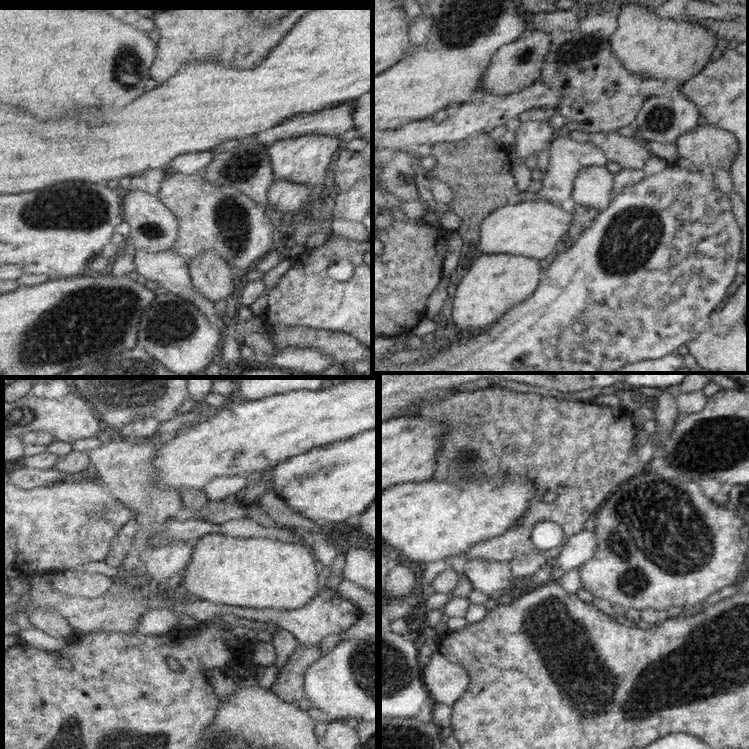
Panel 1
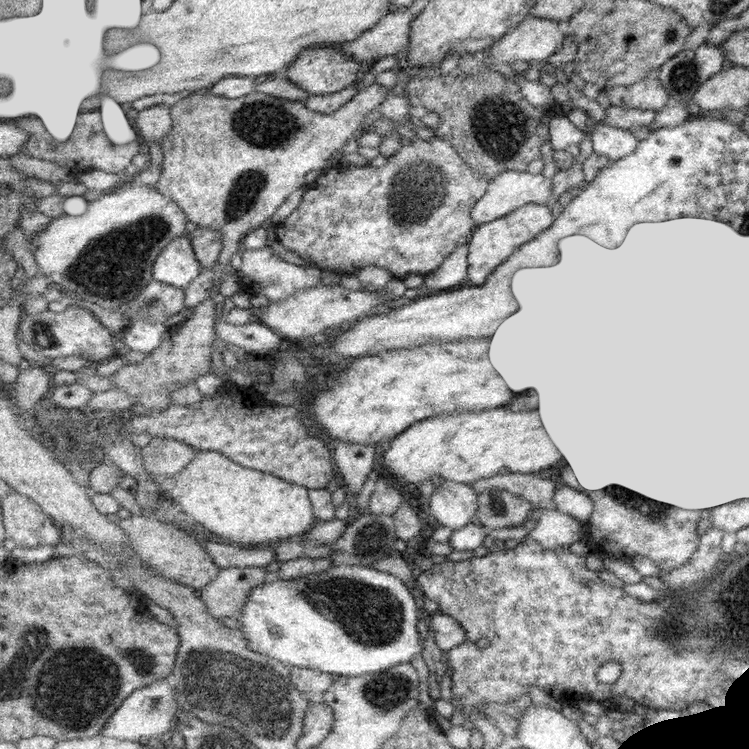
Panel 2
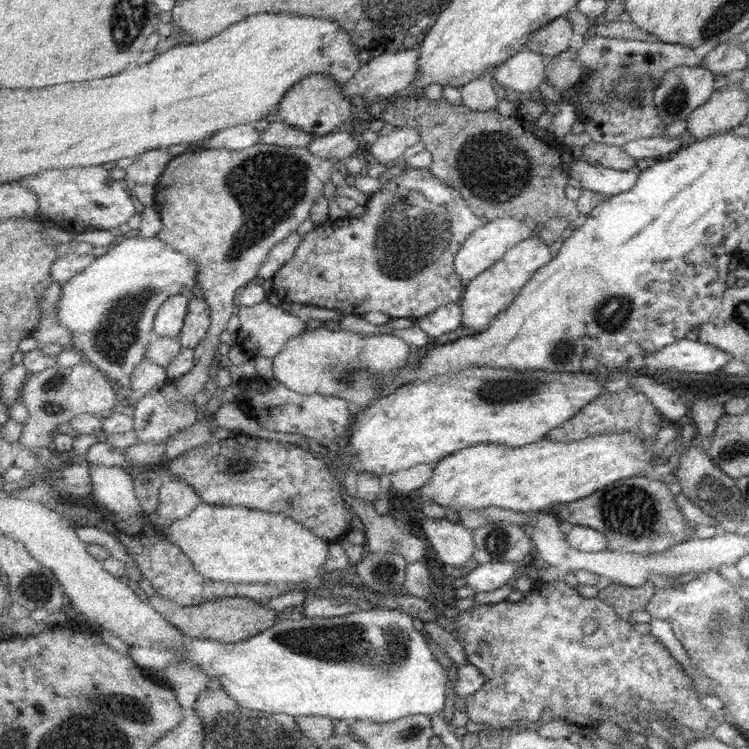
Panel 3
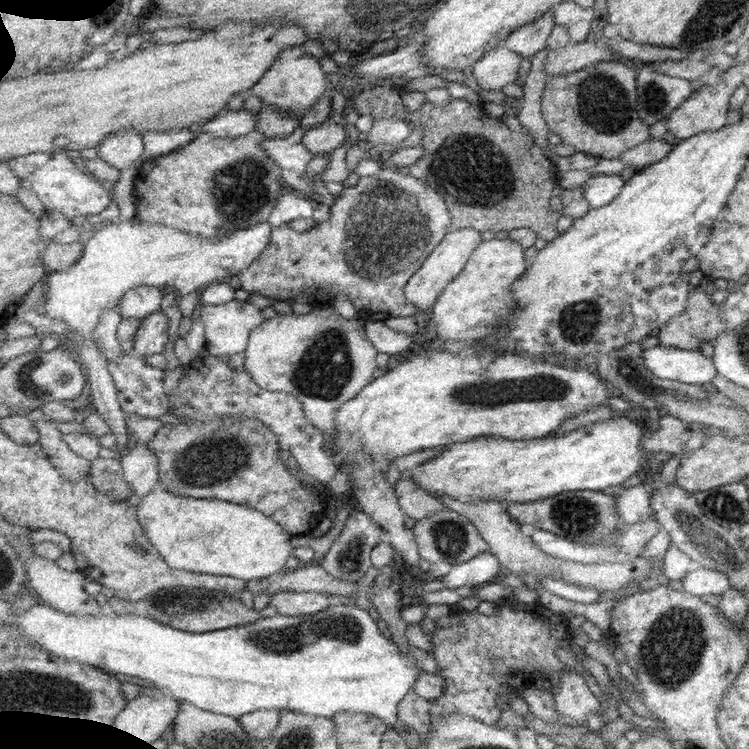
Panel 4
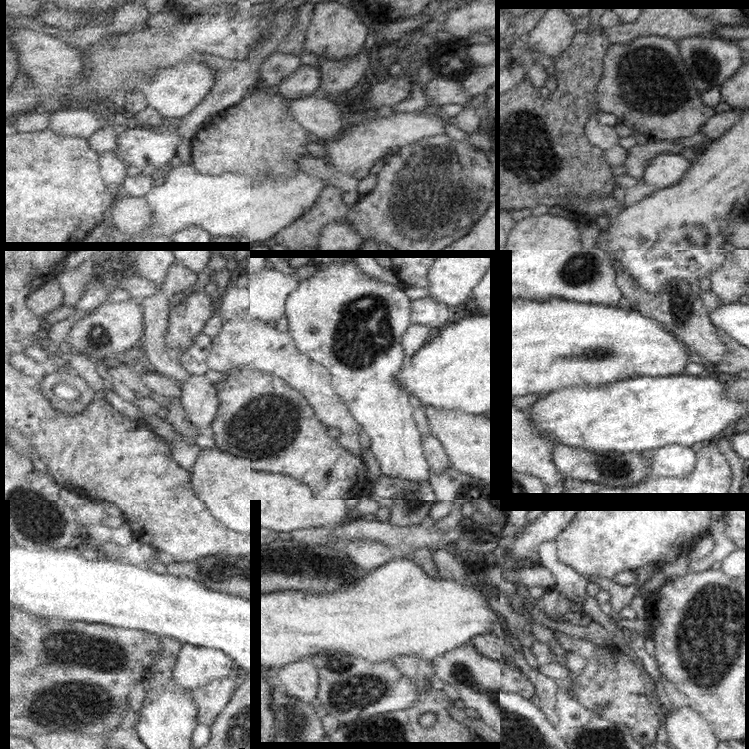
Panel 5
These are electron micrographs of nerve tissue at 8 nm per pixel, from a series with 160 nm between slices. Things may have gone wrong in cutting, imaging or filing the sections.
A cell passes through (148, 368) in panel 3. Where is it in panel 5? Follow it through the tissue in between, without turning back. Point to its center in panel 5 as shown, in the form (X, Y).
(155, 262)

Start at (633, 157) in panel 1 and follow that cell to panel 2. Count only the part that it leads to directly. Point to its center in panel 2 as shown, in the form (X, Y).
(649, 94)

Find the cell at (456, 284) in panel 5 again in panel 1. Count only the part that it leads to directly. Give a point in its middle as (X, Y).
(535, 229)

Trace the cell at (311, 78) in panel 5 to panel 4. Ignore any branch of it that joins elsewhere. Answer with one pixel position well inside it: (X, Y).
(230, 124)

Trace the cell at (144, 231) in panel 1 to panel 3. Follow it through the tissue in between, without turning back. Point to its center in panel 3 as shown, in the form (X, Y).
(148, 171)

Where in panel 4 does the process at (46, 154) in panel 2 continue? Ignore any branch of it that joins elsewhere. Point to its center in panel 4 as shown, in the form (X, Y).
(59, 189)

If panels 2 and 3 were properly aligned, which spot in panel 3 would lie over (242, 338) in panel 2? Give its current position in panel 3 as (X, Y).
(241, 394)

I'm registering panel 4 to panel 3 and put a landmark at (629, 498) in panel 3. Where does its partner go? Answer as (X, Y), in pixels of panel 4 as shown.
(589, 509)

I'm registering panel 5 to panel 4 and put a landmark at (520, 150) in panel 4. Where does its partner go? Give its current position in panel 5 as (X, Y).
(568, 127)

